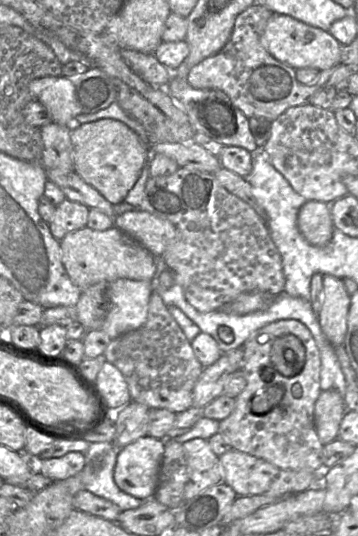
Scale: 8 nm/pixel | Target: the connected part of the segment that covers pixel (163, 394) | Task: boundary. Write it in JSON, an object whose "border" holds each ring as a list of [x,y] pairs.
{"border":[[[169,268],[161,273],[157,291],[151,294],[146,322],[138,329],[112,339],[103,353],[103,360],[113,364],[123,374],[132,401],[149,408],[180,413],[192,407],[193,389],[204,367],[162,299],[162,293],[172,285],[172,270]]]}

